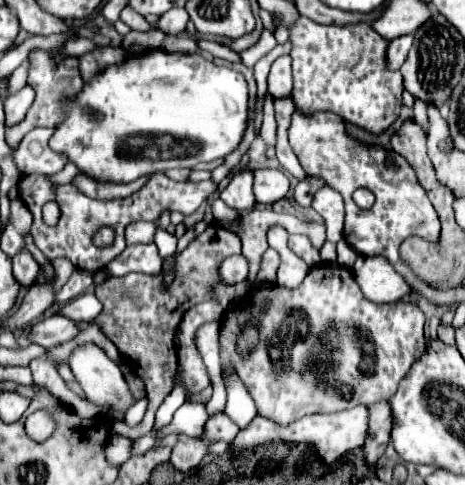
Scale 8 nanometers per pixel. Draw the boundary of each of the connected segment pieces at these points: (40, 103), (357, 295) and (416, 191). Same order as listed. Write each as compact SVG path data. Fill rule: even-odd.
M34 50L30 52L30 72L28 72L28 84L34 88L36 92L36 100L32 102L28 114L24 116L22 122L14 124L14 126L6 126L6 142L14 148L18 144L18 140L22 140L24 134L28 134L30 130L38 128L38 126L46 126L46 128L54 128L58 124L58 120L62 120L62 110L60 110L60 98L64 96L76 96L78 88L82 88L84 80L78 72L78 60L76 58L66 58L62 64L54 64L52 62L52 50L44 52L44 50Z
M320 264L310 270L306 280L294 288L274 288L264 292L262 288L250 288L246 300L252 304L250 312L254 318L260 318L260 336L262 342L248 358L236 356L236 332L240 320L246 316L242 306L230 308L220 326L220 352L222 352L222 366L228 360L234 360L238 376L246 384L250 396L256 402L258 414L278 420L280 424L288 424L290 420L298 420L308 412L336 412L352 406L370 406L382 400L390 400L400 380L408 374L412 364L426 352L424 340L424 314L416 304L374 304L366 300L348 268ZM268 296L268 312L258 316L262 306L262 298Z
M294 110L288 126L288 142L306 174L320 176L326 184L330 184L344 196L346 242L362 256L384 256L394 266L394 270L408 282L408 268L398 256L400 244L408 236L418 236L430 244L438 244L440 240L438 214L430 204L424 188L420 186L412 166L402 160L402 156L394 150L350 138L344 120L340 120L340 116L334 112L304 114L300 110ZM356 188L368 188L370 192L374 192L376 202L370 210L360 210L352 202L352 192Z

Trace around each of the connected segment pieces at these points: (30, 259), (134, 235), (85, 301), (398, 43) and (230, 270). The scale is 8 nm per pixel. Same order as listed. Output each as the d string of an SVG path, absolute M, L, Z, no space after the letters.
M22 248L18 256L12 258L12 262L14 262L14 276L18 278L18 282L24 288L30 288L34 282L34 276L38 274L38 262L34 260L34 256L26 248Z
M146 222L128 224L128 228L126 228L126 246L152 244L154 242L154 234L156 234L156 226L154 224L146 224Z
M82 294L82 296L70 300L68 304L64 304L60 312L62 312L64 316L74 318L74 310L78 310L78 314L76 314L78 320L88 322L88 324L94 324L94 318L100 314L102 304L100 304L100 300L98 300L94 294Z
M410 34L408 36L400 36L400 38L396 38L396 40L392 40L388 44L388 50L386 50L386 68L398 70L402 66L402 62L406 60L408 50L412 46L412 38L414 36L410 36Z
M244 254L238 256L230 256L224 260L222 268L222 281L225 283L233 283L233 281L246 280L249 273L249 264Z

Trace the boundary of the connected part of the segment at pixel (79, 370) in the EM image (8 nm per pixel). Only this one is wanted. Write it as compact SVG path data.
M92 342L76 346L68 356L68 366L70 366L78 386L84 390L84 396L90 402L94 402L98 406L110 406L110 410L124 410L132 404L130 390L128 390L128 384L122 376L120 366L114 360L110 360L100 346L92 344Z

